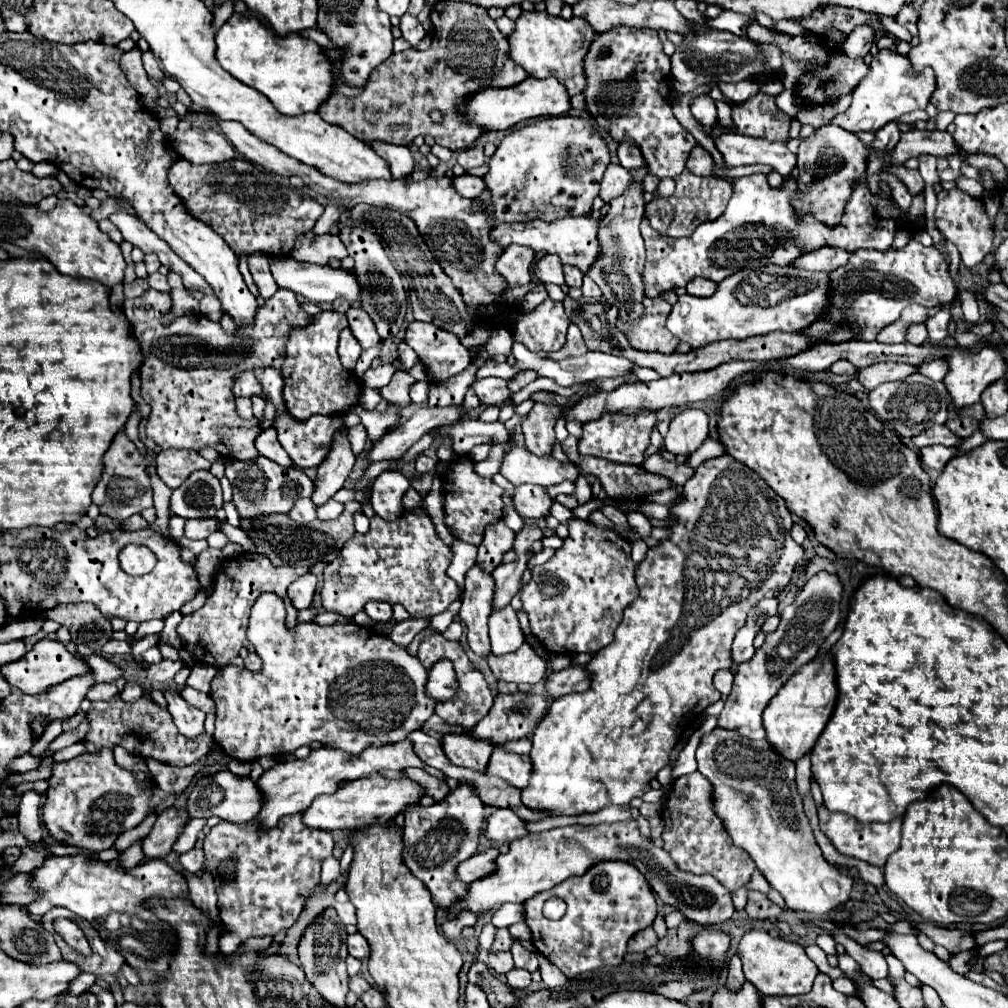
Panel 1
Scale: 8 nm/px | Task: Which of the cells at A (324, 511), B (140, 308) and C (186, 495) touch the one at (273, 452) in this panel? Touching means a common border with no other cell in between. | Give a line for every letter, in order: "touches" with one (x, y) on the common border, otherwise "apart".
A: apart
B: touches (254, 443)
C: apart

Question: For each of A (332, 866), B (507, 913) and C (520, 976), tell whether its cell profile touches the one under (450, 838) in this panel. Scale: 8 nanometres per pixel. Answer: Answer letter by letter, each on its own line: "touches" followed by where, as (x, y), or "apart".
A: apart
B: apart
C: apart

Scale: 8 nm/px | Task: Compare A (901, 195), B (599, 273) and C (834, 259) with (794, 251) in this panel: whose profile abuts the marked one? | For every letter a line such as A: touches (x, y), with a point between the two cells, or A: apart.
A: touches (899, 203)
B: touches (645, 256)
C: touches (819, 249)

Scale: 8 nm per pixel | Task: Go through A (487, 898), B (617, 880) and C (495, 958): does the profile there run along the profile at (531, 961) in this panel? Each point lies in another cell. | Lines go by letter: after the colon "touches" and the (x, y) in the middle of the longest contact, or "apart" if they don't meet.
A: apart
B: touches (537, 950)
C: touches (512, 958)

